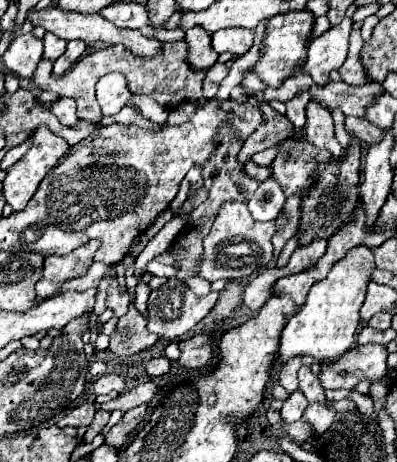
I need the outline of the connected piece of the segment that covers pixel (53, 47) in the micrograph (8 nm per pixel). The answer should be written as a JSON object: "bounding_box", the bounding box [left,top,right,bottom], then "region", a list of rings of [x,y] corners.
{"bounding_box":[42,32,66,60],"region":[[[46,32],[46,36],[42,38],[44,40],[44,56],[42,58],[46,58],[46,60],[56,60],[58,56],[62,56],[64,54],[64,48],[66,48],[66,40],[60,40],[58,36],[54,36],[54,34],[50,34],[50,32]]]}

